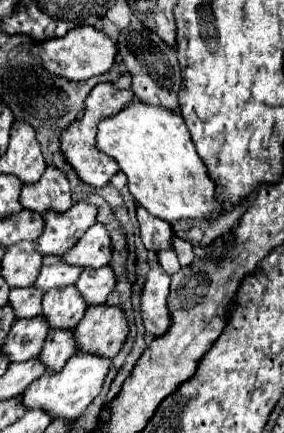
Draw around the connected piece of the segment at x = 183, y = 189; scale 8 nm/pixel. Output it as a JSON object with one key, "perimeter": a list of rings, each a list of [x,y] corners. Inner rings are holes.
{"perimeter":[[[133,102],[97,126],[97,148],[119,164],[129,180],[129,192],[153,216],[175,222],[179,218],[207,220],[221,212],[221,204],[215,200],[215,182],[209,178],[179,112]]]}

